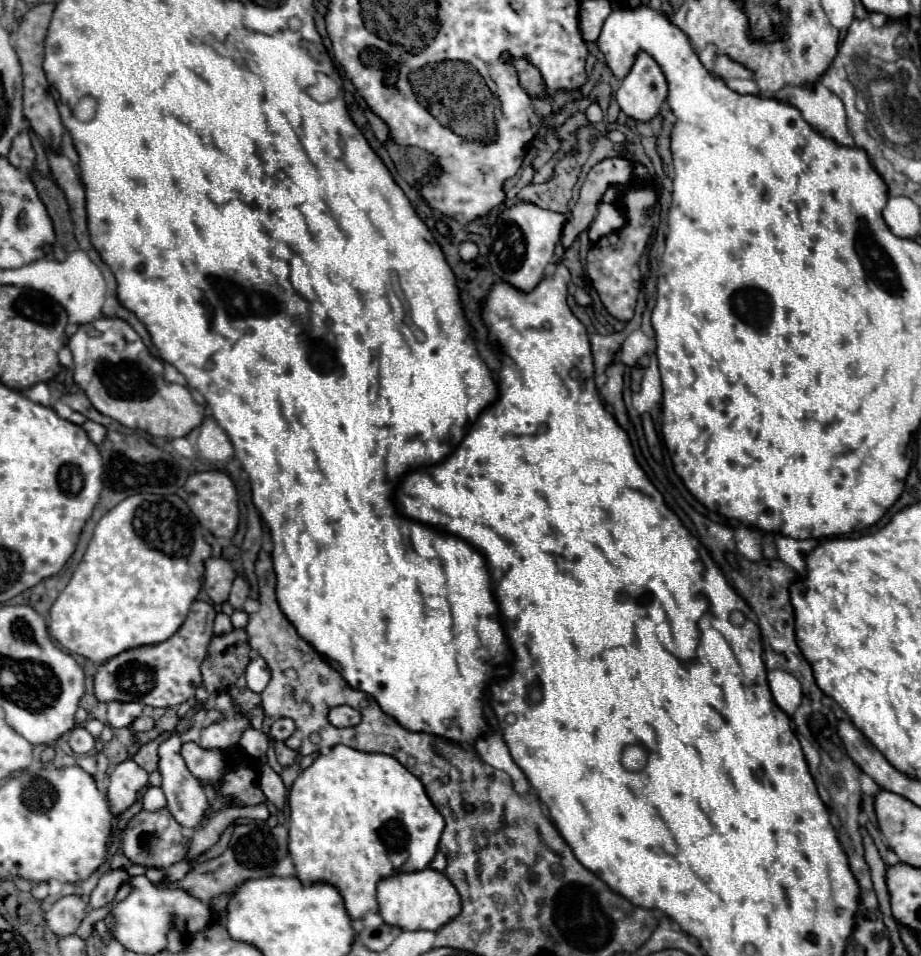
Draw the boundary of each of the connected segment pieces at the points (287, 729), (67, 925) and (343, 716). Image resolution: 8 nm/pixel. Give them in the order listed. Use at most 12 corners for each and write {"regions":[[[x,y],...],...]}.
{"regions":[[[275,719],[269,739],[281,743],[295,731],[291,719]],[[77,895],[55,901],[45,913],[59,937],[73,935],[87,903]],[[349,705],[333,707],[329,723],[335,727],[355,727],[359,711]]]}

